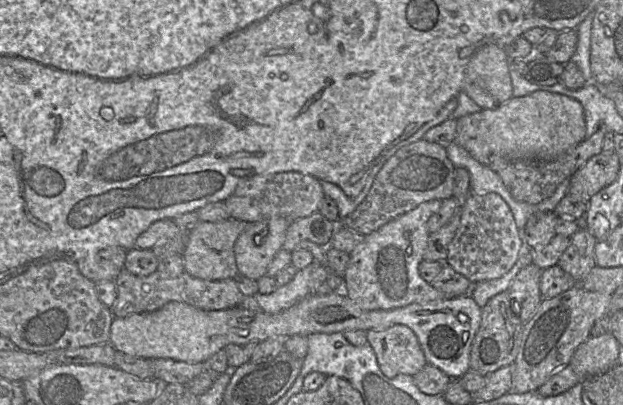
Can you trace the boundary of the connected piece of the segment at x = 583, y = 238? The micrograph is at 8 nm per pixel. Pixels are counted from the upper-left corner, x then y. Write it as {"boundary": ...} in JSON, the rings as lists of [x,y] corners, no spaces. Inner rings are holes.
{"boundary":[[[579,228],[571,237],[570,243],[561,255],[558,265],[579,283],[594,268],[597,240],[587,229]]]}

